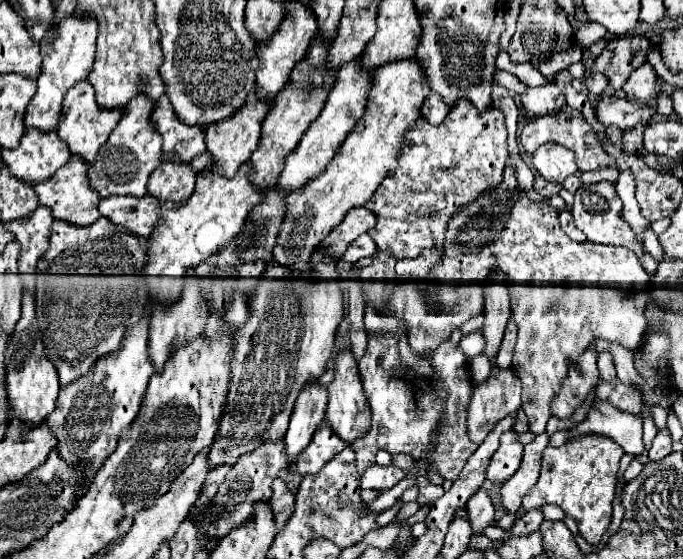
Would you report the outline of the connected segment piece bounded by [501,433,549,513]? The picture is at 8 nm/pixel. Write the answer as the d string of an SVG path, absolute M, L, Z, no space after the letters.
M545 433L537 435L533 443L525 445L525 455L523 455L523 463L517 469L517 473L507 479L501 485L501 505L509 511L515 513L521 507L521 499L523 495L537 483L539 479L539 467L541 467L541 453L547 447L549 437Z

